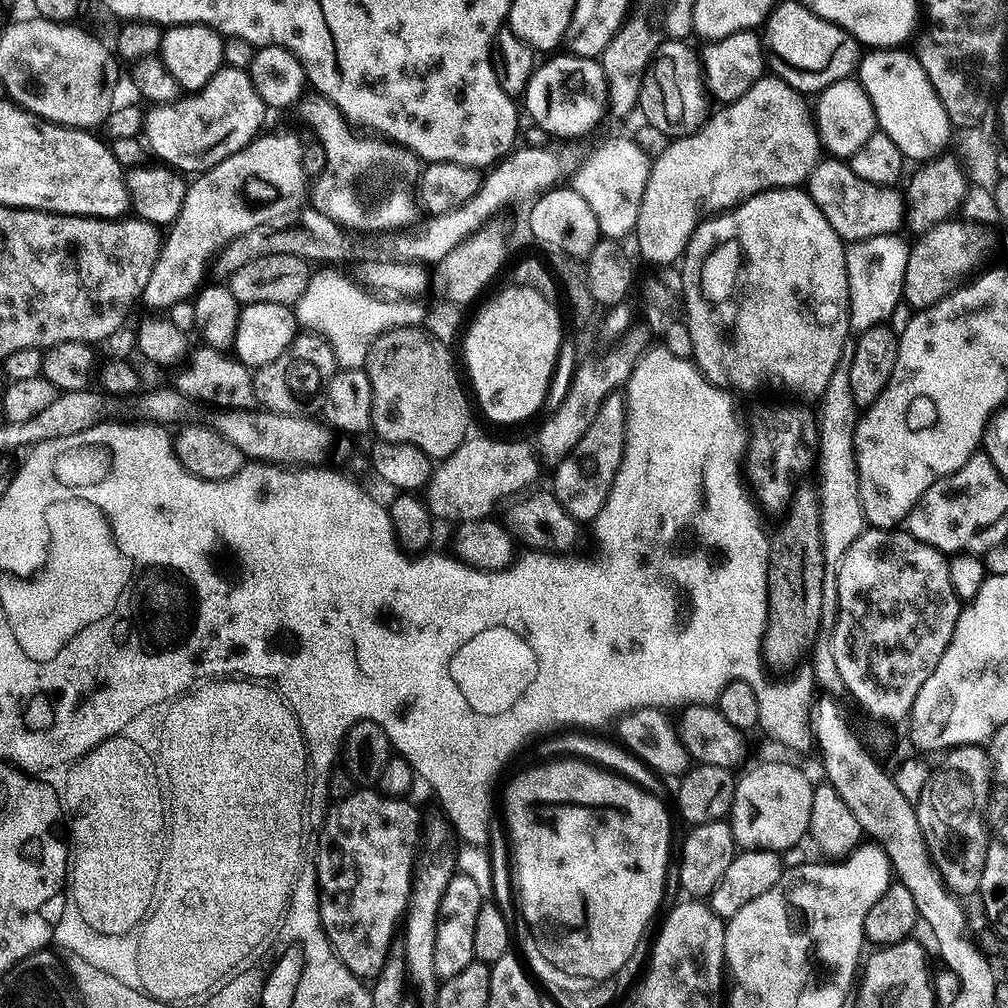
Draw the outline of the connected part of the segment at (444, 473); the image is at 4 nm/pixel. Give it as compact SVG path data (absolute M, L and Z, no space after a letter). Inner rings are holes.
M475 436L471 437L470 442L460 444L454 454L450 454L433 467L432 476L426 485L426 505L437 521L463 522L491 517L492 507L499 500L523 493L523 488L534 483L540 472L541 465L531 443L511 444L508 440ZM470 454L479 456L469 458Z

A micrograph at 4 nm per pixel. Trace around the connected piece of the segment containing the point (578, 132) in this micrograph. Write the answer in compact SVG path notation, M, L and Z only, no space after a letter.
M553 55L532 73L522 97L522 108L532 115L532 120L552 136L584 136L600 124L604 111L609 111L608 83L599 59L580 56Z

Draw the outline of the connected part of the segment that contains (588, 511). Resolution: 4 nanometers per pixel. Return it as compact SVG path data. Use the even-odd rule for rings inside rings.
M614 391L600 403L598 414L594 414L594 422L590 422L590 430L582 434L578 446L574 446L574 450L562 463L555 465L556 477L552 480L551 491L565 514L572 516L576 522L595 521L610 494L624 457L626 420L625 397L619 391Z

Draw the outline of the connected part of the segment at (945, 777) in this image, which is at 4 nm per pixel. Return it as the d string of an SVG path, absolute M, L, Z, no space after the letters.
M980 746L953 748L940 764L940 769L928 777L922 794L915 800L918 826L926 838L928 853L948 891L965 898L979 893L982 870L990 843L990 829L984 819L988 793L994 787L994 777L988 763L988 754Z

